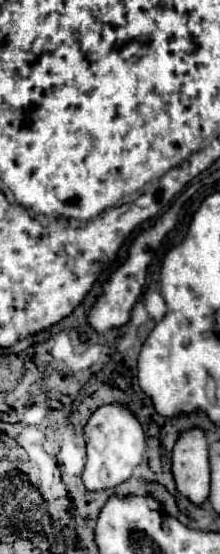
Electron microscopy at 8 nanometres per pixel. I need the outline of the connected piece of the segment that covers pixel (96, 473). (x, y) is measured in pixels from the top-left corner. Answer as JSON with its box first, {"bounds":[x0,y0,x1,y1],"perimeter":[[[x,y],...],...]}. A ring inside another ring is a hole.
{"bounds":[83,405,145,491],"perimeter":[[[103,405],[99,407],[85,425],[87,443],[87,463],[83,469],[83,485],[87,491],[113,489],[125,483],[133,469],[141,463],[145,453],[145,435],[141,423],[123,405]]]}

